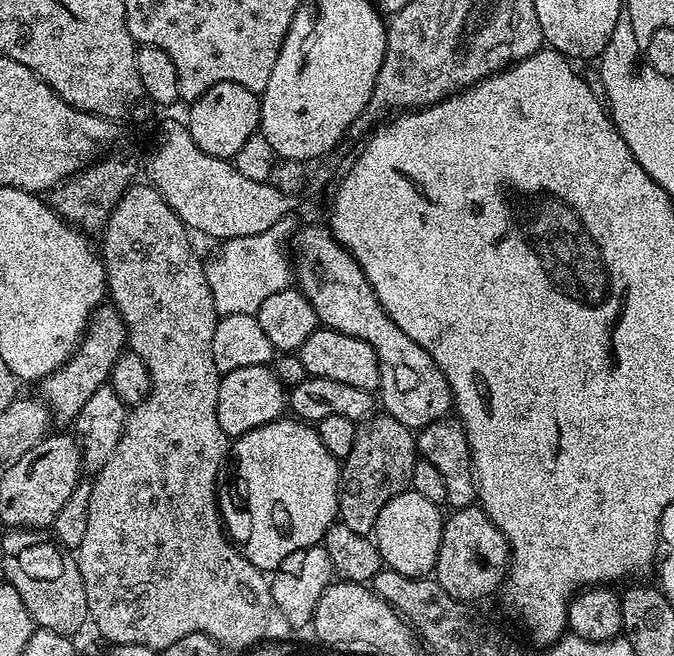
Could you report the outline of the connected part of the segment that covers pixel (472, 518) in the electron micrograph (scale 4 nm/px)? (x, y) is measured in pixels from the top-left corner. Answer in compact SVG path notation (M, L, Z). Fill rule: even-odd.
M473 506L458 508L447 513L442 530L442 546L438 546L438 562L434 569L434 578L450 594L459 600L477 602L491 592L499 593L508 575L510 553L508 543L490 522L483 508Z

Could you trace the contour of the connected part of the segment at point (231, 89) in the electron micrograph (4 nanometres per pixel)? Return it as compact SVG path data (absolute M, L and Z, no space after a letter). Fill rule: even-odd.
M218 82L187 105L186 123L190 138L208 155L231 161L242 150L246 138L257 135L260 127L260 97L238 86L238 82Z

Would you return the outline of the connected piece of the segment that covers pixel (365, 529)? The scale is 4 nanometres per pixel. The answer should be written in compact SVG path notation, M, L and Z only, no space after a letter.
M373 414L359 421L354 434L354 450L350 450L340 469L339 523L350 526L354 534L371 537L382 506L386 506L390 498L409 491L417 459L413 429L402 426L398 418Z

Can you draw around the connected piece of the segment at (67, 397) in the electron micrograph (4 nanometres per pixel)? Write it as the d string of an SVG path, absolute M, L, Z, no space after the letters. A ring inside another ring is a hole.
M105 302L92 311L88 327L80 337L80 344L75 352L61 368L55 368L42 381L44 387L42 399L57 421L61 420L62 423L71 425L76 419L78 410L86 406L90 394L94 394L94 390L103 388L109 383L114 362L118 362L118 358L124 355L127 342L128 328L111 303Z

